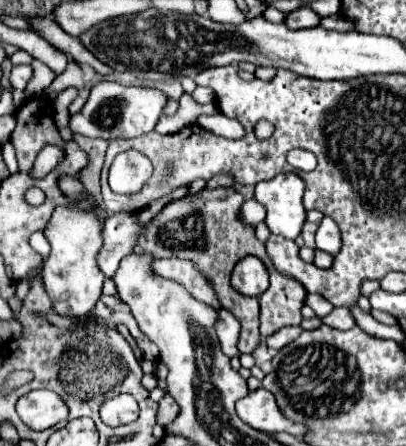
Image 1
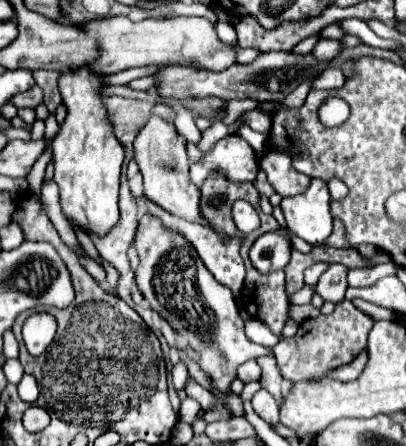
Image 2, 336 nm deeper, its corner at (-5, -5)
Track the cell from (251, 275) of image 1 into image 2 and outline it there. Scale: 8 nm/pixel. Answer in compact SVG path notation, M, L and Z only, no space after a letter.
M278 228L276 232L266 232L254 242L250 250L250 260L260 272L268 274L274 270L282 270L290 260L290 252L292 240L288 236L288 230Z

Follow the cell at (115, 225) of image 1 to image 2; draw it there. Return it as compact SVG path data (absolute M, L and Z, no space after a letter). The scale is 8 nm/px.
M238 134L222 138L212 152L204 156L202 162L190 166L190 178L196 186L202 186L208 172L218 168L220 174L226 174L230 180L246 180L254 182L260 170L260 160L252 146Z

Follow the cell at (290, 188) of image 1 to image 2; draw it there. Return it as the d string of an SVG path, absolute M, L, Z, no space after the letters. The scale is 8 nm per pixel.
M314 178L306 192L282 198L282 212L290 232L312 246L324 246L332 234L330 192L324 180Z

